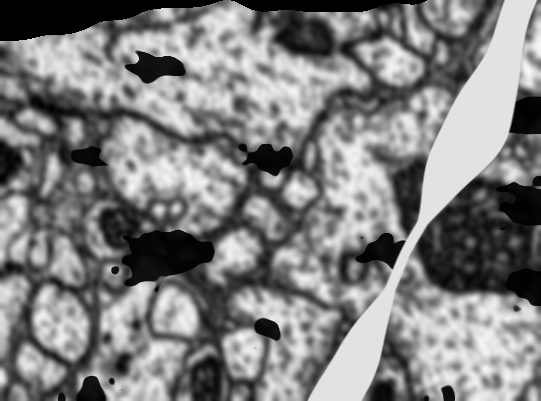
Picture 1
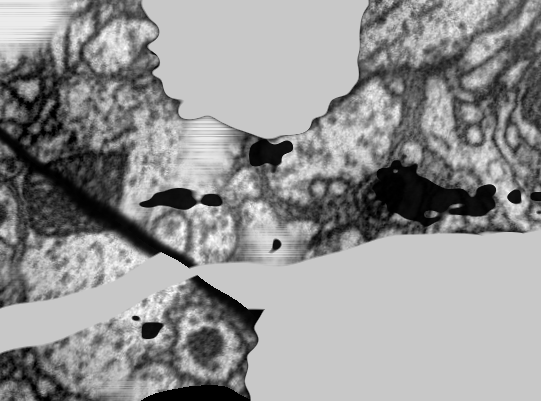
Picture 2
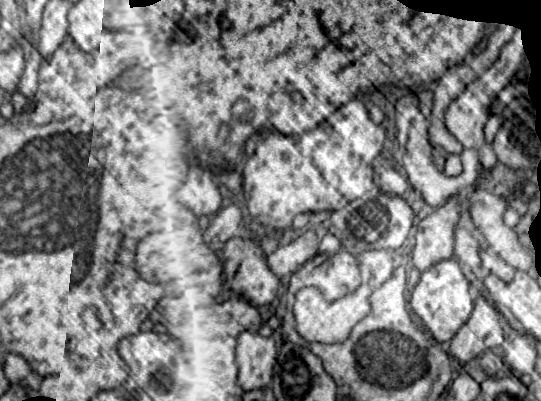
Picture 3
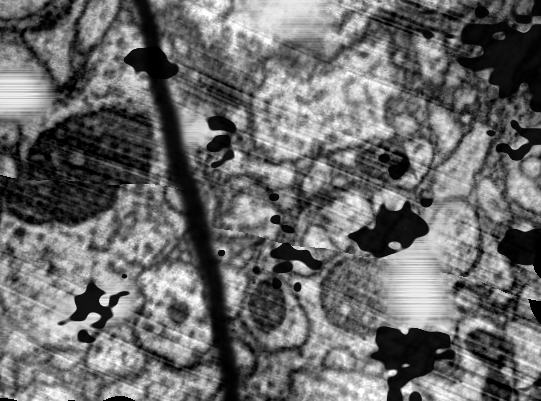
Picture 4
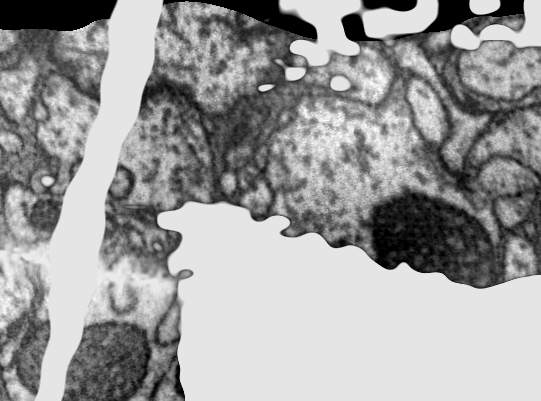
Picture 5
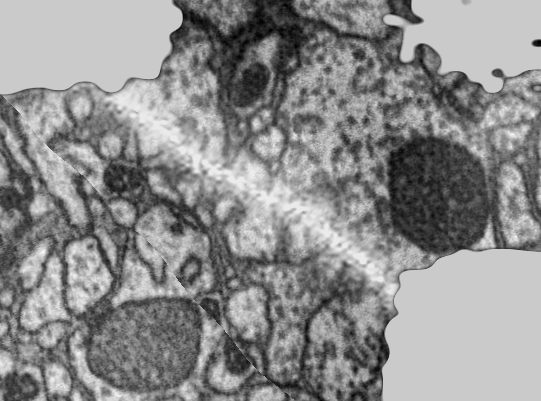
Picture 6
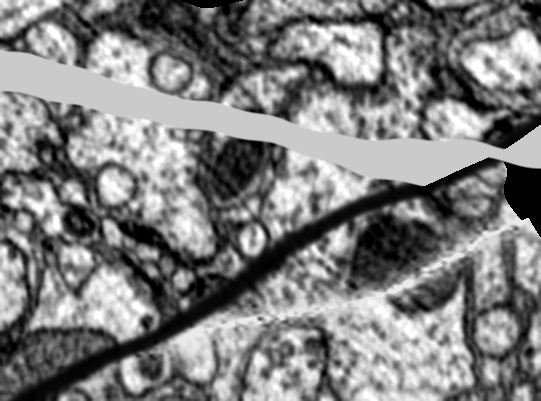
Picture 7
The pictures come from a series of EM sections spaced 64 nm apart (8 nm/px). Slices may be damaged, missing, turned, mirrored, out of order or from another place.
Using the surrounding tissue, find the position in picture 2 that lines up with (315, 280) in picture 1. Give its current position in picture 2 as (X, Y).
(201, 249)

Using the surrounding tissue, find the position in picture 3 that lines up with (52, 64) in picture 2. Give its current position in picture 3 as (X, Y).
(28, 40)

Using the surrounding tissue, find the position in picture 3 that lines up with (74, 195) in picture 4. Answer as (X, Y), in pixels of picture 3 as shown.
(57, 225)

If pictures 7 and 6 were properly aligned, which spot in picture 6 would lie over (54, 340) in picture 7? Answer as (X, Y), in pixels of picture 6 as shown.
(136, 306)

